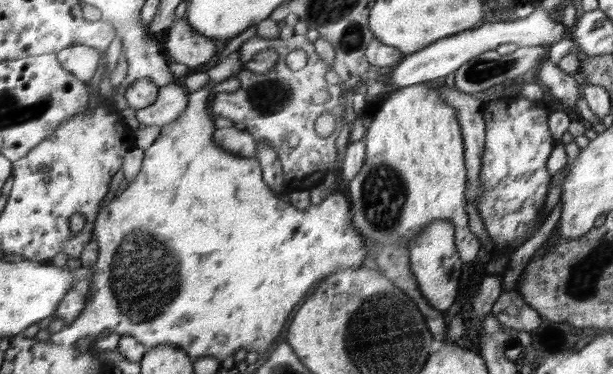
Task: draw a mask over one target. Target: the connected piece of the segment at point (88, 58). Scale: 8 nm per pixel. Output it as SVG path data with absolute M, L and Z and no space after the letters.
M79 44L62 49L56 55L63 69L88 84L98 69L101 52L88 45Z

